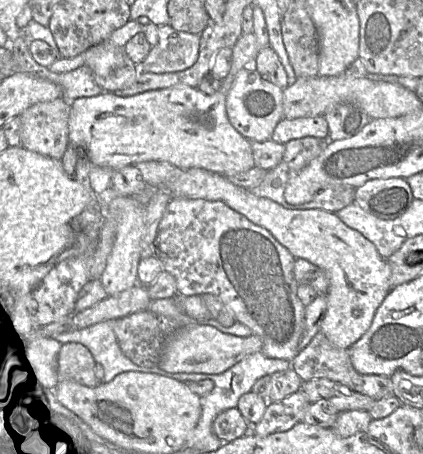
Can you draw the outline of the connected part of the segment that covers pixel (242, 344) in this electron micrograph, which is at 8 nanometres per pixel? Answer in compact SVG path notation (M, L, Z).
M197 322L182 328L168 340L157 366L170 374L221 374L244 357L261 352L262 346L263 342L257 335L237 337Z

